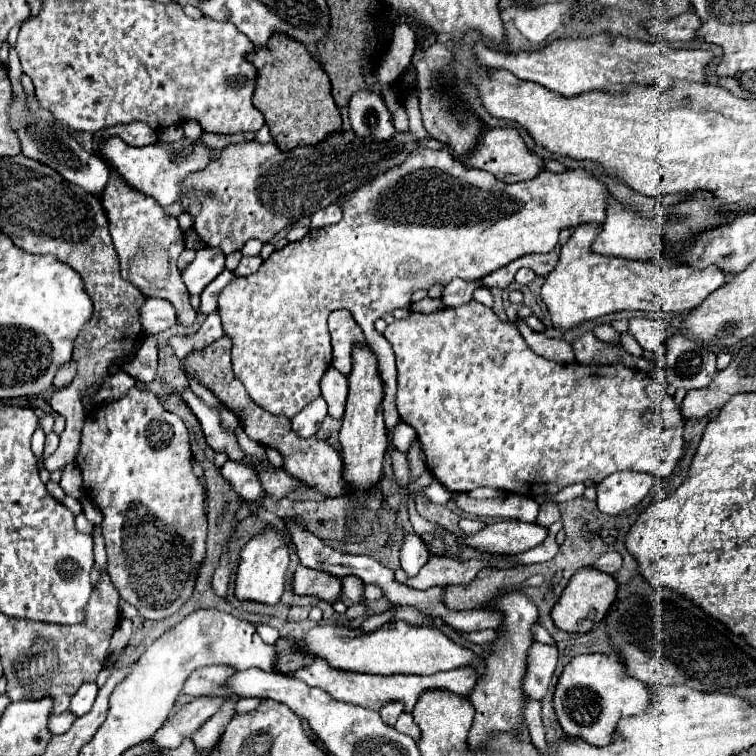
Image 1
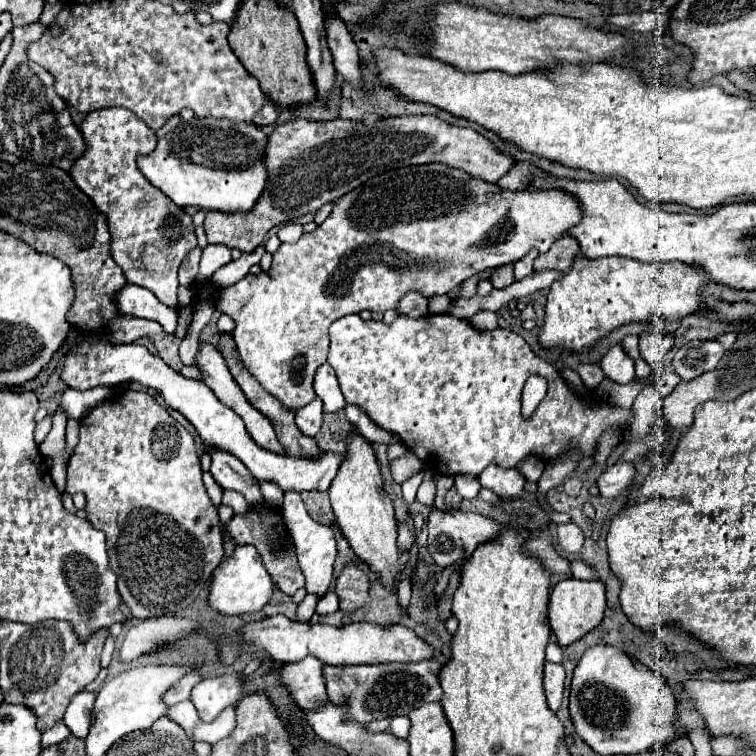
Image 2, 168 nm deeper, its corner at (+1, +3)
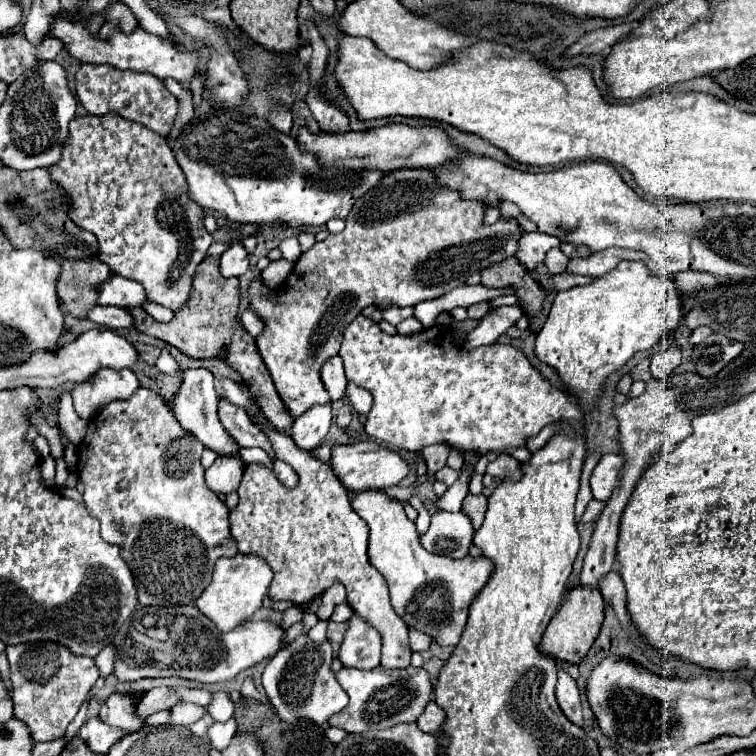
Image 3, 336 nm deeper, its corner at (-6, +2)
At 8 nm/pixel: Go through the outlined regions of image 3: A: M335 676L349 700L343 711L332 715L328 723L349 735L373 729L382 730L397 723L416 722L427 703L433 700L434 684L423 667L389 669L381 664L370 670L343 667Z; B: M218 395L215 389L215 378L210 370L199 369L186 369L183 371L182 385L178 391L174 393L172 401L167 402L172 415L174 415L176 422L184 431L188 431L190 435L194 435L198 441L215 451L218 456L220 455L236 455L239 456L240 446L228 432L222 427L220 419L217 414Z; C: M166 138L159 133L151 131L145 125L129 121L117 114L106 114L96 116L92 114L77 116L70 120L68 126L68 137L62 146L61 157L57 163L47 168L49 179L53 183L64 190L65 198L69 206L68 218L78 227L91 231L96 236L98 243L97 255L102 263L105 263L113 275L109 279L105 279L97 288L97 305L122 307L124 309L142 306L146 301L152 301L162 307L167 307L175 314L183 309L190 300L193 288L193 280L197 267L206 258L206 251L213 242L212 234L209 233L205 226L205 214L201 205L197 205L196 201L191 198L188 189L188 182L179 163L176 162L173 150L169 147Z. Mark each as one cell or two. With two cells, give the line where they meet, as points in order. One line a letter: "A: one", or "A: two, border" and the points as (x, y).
A: one
B: one
C: two, border (113, 274), (121, 274), (135, 280), (145, 290), (147, 300)

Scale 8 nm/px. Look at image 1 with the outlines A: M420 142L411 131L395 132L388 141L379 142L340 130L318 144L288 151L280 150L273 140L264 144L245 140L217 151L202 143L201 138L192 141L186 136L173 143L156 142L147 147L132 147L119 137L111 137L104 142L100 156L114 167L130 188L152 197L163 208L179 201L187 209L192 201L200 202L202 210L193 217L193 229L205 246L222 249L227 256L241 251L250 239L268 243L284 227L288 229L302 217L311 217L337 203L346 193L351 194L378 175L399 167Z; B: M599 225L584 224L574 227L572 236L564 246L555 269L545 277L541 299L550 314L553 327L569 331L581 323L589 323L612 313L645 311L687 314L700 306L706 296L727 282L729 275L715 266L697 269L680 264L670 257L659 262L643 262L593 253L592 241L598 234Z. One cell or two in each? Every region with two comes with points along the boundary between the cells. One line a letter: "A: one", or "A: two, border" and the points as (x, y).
A: two, border (218, 151), (204, 168), (192, 172), (182, 182), (180, 186), (180, 200)
B: one

